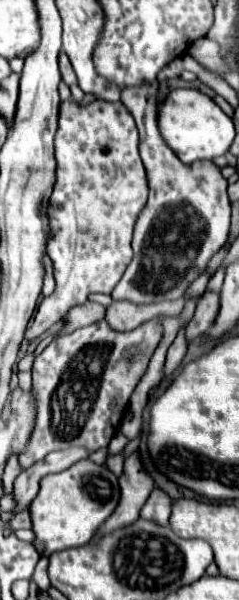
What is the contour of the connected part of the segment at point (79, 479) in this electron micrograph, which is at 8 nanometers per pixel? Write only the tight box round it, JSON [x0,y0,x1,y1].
[31,459,119,555]

